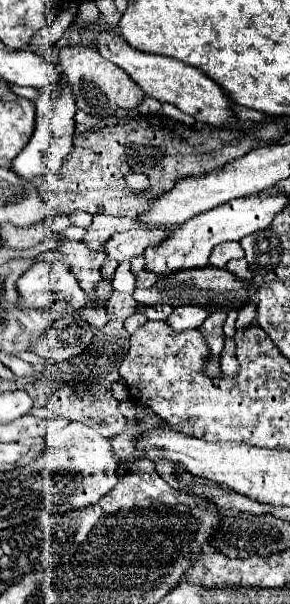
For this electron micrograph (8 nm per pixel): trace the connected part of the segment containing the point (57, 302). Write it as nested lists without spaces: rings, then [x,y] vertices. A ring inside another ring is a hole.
[[[64,261],[54,263],[36,263],[32,265],[16,283],[16,291],[20,295],[18,309],[48,309],[52,313],[58,313],[60,317],[66,317],[70,313],[78,313],[86,307],[86,293],[78,287],[78,281],[74,279],[72,271]]]

